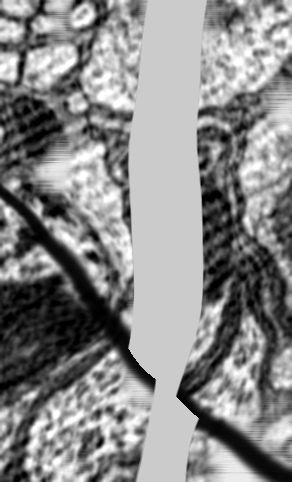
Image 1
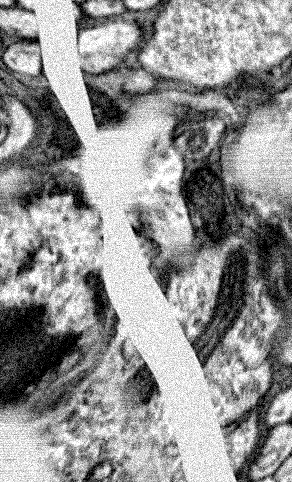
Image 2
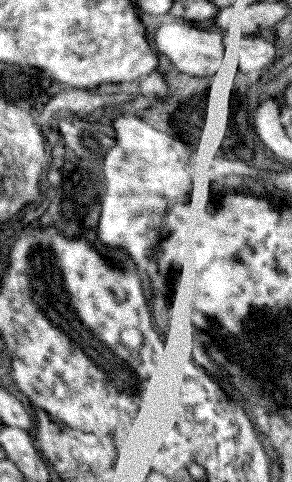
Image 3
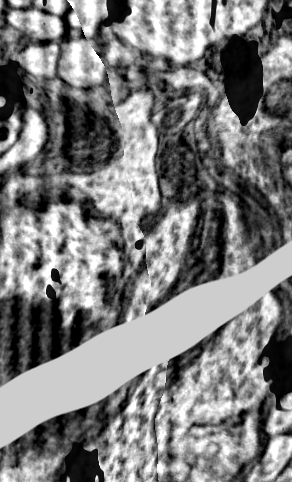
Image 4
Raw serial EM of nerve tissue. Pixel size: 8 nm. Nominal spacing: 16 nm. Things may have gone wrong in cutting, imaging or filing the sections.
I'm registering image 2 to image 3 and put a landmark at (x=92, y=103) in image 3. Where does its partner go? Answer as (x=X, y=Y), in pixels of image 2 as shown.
(x=199, y=101)

